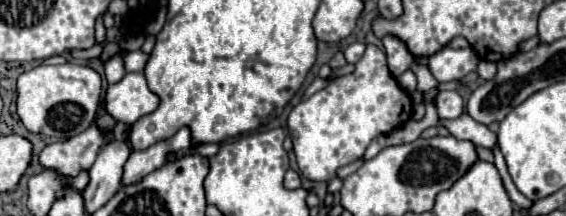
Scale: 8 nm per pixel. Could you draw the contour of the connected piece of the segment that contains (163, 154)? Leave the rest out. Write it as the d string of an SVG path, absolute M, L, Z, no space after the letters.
M188 127L176 131L170 139L158 141L144 151L132 151L130 159L126 161L126 169L122 175L122 185L138 183L148 173L160 169L162 165L178 159L182 155L202 155L212 157L218 151L218 143L198 143L192 145L192 133Z

